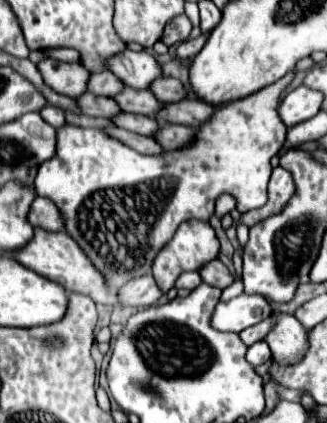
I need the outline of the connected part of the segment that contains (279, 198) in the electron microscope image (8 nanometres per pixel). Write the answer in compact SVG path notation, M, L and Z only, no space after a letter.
M280 167L274 169L270 183L268 183L268 203L260 209L244 213L240 223L246 223L252 227L254 223L258 223L262 219L280 213L292 195L294 195L294 181L292 181L290 173L286 169L280 169Z

